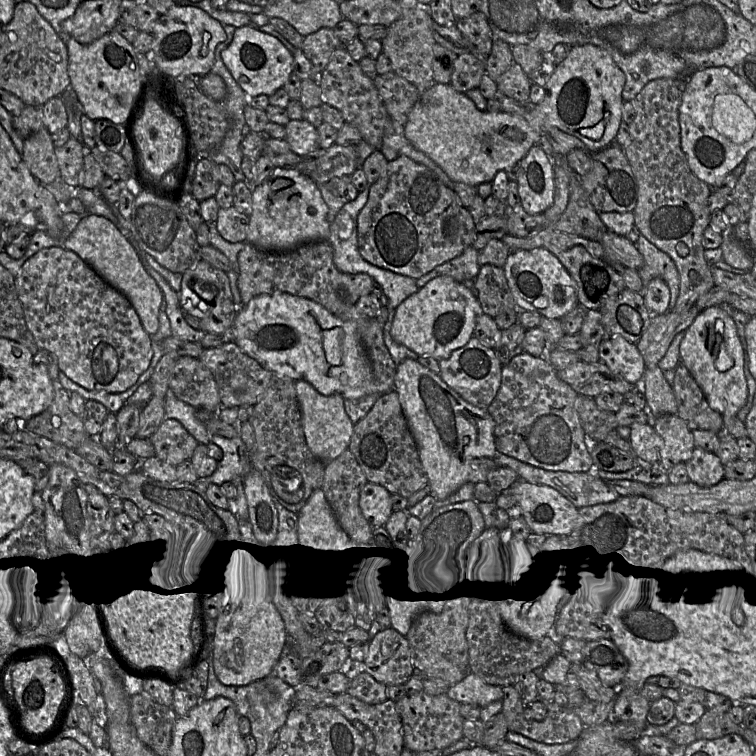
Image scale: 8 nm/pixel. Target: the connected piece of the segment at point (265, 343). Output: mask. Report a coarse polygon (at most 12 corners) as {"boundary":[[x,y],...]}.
{"boundary":[[310,299],[238,307],[233,342],[324,396],[375,393],[355,323]]}

